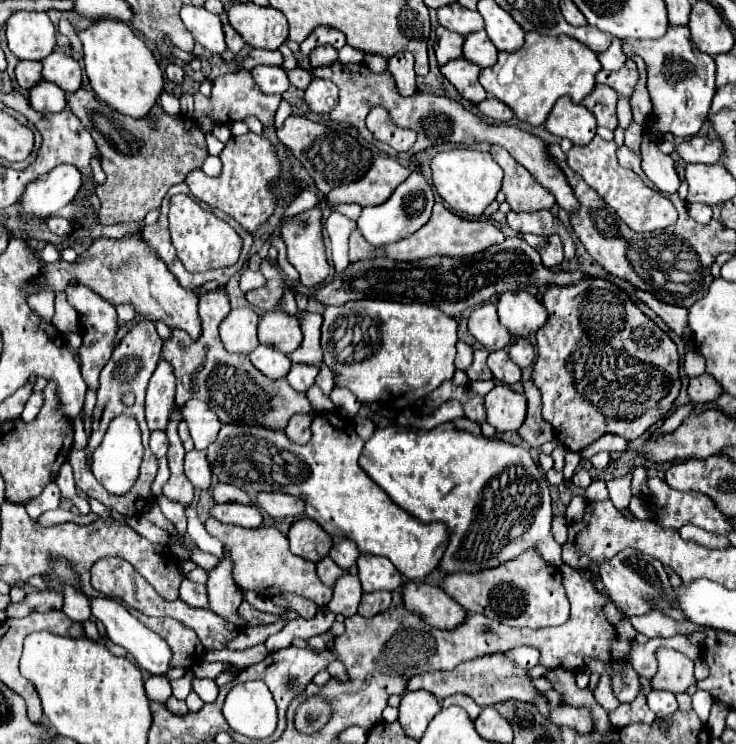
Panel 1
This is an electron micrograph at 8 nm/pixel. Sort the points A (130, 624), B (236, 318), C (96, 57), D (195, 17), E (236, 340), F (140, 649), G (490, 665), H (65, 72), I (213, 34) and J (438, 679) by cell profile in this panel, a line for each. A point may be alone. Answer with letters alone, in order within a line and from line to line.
A F
B E
C
D I
G J
H

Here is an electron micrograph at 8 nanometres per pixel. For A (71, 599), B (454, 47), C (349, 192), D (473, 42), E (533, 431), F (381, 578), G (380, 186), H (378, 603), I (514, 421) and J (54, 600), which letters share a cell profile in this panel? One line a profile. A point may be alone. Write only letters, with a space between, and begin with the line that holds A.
A
B
C G
D
E
F
H
I
J

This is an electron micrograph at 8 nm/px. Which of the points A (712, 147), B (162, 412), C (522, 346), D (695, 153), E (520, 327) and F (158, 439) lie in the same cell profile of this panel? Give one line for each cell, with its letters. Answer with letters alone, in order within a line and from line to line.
A D
B
C
E
F

